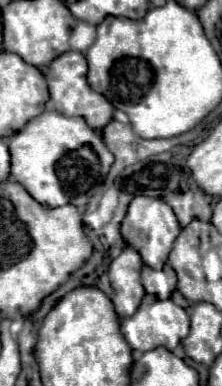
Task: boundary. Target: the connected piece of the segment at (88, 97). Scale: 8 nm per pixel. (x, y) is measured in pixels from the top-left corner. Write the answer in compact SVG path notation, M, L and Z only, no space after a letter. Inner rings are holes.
M64 52L60 54L60 58L56 58L46 74L48 80L48 88L50 88L50 96L56 104L56 112L64 114L64 116L80 116L88 122L88 126L92 126L92 130L102 130L110 120L112 120L112 112L114 106L98 92L94 92L88 82L86 82L86 72L88 72L88 64L84 54L80 52Z

